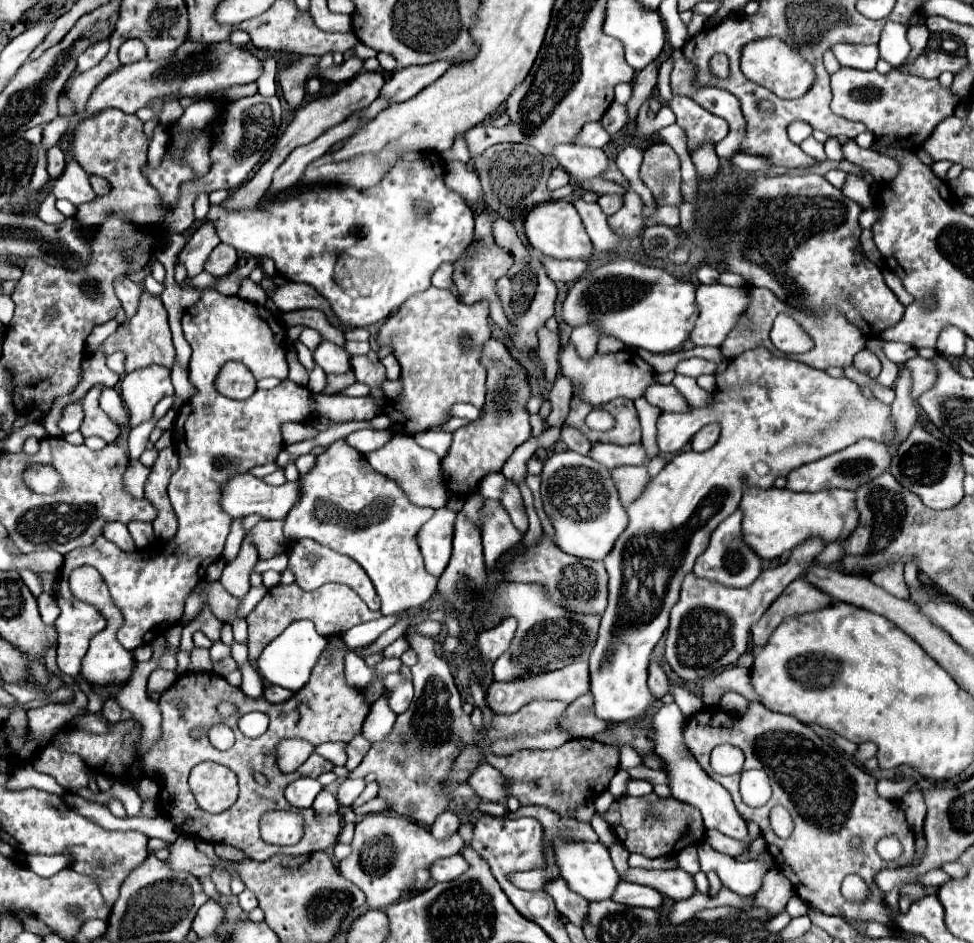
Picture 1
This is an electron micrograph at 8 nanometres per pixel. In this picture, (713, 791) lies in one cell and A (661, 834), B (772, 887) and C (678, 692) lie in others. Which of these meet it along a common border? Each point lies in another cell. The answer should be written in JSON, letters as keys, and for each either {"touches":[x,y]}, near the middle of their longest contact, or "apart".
{"A":{"touches":[693,806]},"B":"apart","C":{"touches":[680,709]}}

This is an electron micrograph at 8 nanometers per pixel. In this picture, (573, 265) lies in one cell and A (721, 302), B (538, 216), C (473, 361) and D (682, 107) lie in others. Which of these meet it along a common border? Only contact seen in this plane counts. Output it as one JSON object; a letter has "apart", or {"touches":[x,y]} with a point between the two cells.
{"A":"apart","B":{"touches":[561,258]},"C":"apart","D":"apart"}

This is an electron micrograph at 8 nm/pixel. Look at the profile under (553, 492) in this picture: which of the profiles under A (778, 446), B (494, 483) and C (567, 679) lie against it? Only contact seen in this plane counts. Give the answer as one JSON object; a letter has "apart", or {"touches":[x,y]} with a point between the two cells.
{"A":{"touches":[619,535]},"B":"apart","C":"apart"}

